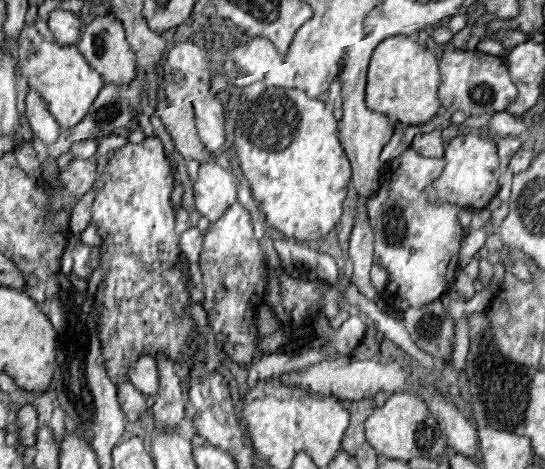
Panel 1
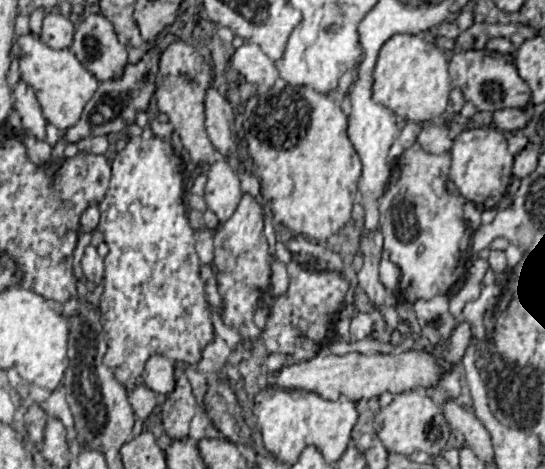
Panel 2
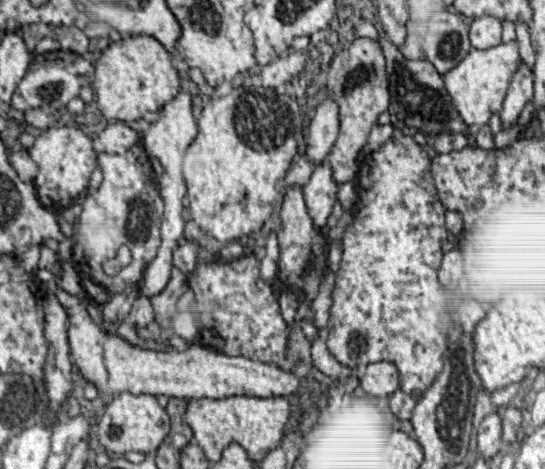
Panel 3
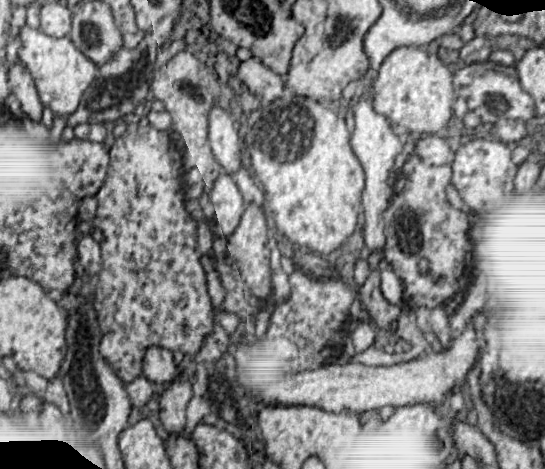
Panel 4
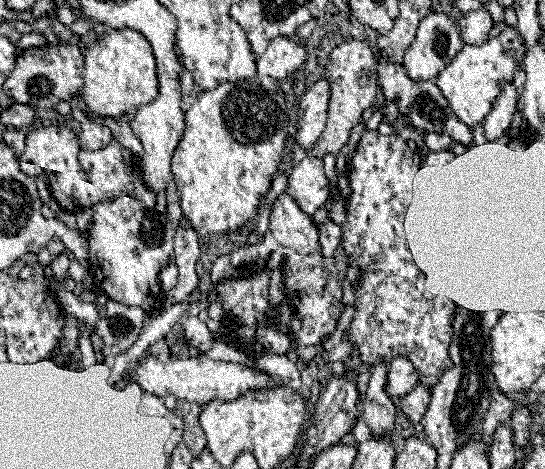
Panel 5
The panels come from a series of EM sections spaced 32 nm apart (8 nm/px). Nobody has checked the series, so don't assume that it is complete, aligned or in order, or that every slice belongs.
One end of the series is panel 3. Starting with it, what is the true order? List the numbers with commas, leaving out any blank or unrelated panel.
3, 4, 2, 5, 1

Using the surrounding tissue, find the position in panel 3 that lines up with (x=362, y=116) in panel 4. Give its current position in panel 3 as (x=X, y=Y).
(x=185, y=104)

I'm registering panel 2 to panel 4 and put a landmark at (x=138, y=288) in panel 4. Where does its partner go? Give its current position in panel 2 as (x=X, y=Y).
(x=141, y=300)

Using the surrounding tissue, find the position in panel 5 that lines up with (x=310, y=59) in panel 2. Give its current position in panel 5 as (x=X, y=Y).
(x=221, y=55)

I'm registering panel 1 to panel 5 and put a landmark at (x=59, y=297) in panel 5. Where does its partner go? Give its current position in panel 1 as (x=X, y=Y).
(x=489, y=297)

